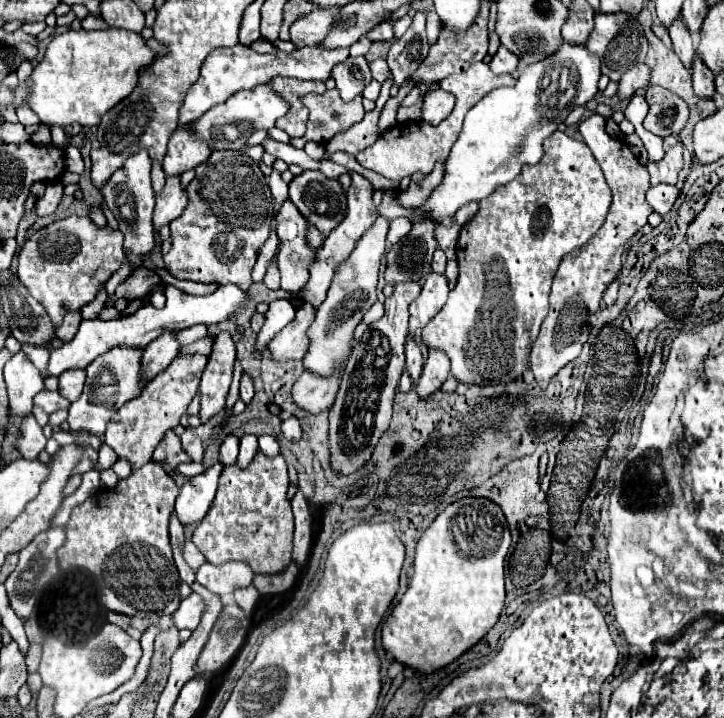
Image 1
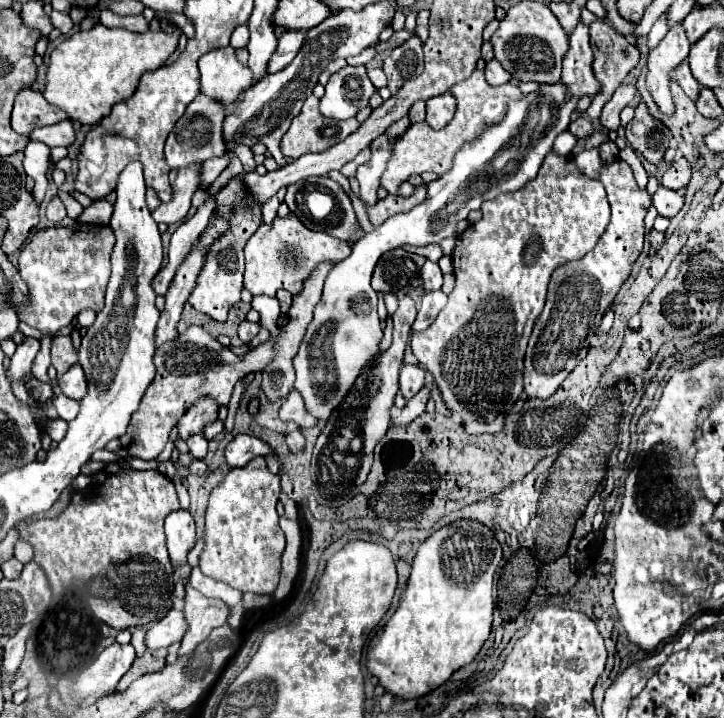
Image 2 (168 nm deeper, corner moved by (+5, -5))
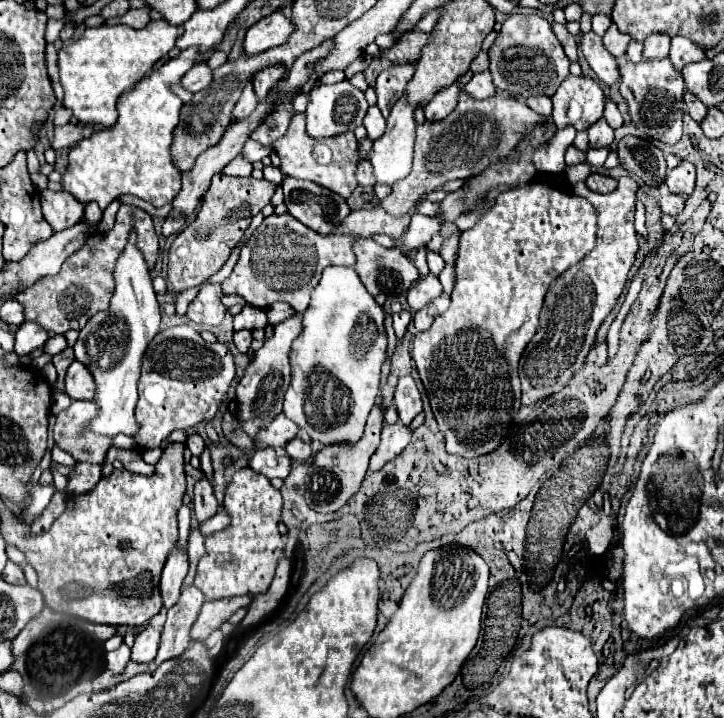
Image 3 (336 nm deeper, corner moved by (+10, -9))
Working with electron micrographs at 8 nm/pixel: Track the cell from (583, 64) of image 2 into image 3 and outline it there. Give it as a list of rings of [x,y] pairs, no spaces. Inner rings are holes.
[[[570,74],[560,84],[552,102],[554,102],[552,118],[558,130],[566,126],[574,126],[576,130],[588,130],[592,124],[596,124],[596,120],[602,118],[606,98],[592,78],[586,76],[576,78]],[[570,106],[578,106],[580,112],[570,114]]]

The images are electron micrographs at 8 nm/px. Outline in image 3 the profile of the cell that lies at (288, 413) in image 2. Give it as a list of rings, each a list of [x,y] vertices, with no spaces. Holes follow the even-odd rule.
[[[284,414],[276,416],[276,420],[272,420],[270,426],[266,426],[266,430],[258,430],[254,436],[254,446],[256,448],[274,448],[276,452],[284,452],[284,446],[296,438],[298,434],[298,426],[288,420]]]

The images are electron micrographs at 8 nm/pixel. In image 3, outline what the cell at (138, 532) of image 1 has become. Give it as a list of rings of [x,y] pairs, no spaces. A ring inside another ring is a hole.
[[[184,444],[168,446],[154,464],[152,476],[130,470],[114,470],[88,494],[68,496],[64,514],[54,520],[46,534],[30,536],[26,524],[20,524],[10,512],[4,512],[2,536],[8,544],[16,544],[20,550],[24,550],[26,562],[36,570],[40,592],[52,610],[78,616],[94,624],[112,626],[144,626],[162,610],[162,596],[158,586],[160,572],[166,564],[168,552],[172,552],[178,540],[176,512],[182,506],[182,496],[186,492],[182,452]]]

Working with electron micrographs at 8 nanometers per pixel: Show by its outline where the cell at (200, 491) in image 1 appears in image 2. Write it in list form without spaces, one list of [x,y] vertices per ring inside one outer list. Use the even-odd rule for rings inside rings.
[[[189,510],[171,512],[165,518],[165,534],[167,534],[167,548],[173,564],[185,564],[187,552],[195,544],[195,520]]]

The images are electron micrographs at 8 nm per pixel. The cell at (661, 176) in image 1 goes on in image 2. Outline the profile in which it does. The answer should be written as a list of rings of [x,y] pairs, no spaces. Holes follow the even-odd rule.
[[[677,154],[675,160],[669,164],[669,168],[661,176],[661,186],[671,188],[671,190],[683,190],[691,178],[691,166],[689,162]]]

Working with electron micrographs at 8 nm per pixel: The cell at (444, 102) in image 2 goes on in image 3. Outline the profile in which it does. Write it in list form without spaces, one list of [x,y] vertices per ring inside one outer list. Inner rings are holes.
[[[450,84],[448,88],[442,88],[426,106],[424,106],[424,114],[428,120],[442,120],[444,116],[448,116],[456,104],[458,104],[458,94],[460,94],[460,86],[458,84]]]

